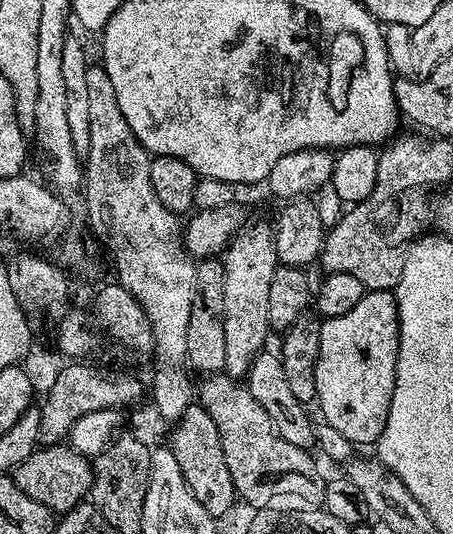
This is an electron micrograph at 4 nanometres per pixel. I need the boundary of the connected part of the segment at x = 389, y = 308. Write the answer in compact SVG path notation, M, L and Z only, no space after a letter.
M372 289L366 292L360 299L360 303L356 303L356 307L352 307L352 311L347 311L345 315L336 315L335 317L327 317L322 321L320 327L320 355L316 359L316 405L322 408L321 420L327 425L336 427L336 431L340 431L340 435L344 435L344 439L350 441L351 446L358 445L373 446L380 439L380 435L386 426L388 419L388 407L392 403L392 391L396 383L396 359L398 358L398 301L395 299L393 292L388 289Z

